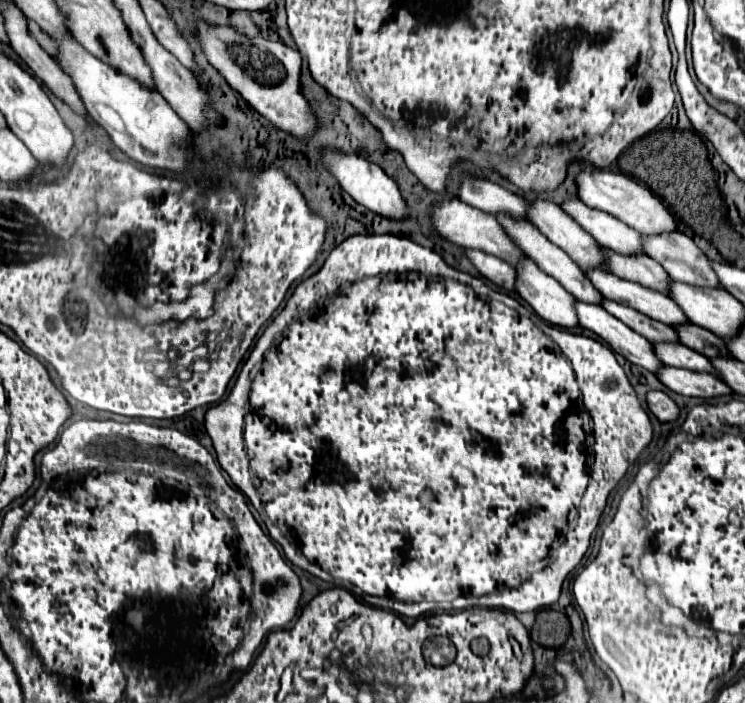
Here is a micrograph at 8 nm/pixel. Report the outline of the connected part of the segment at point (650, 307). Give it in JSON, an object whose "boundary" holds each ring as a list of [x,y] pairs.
{"boundary":[[[601,270],[587,272],[593,286],[607,298],[617,304],[625,304],[657,322],[663,322],[667,326],[681,324],[681,320],[689,320],[685,314],[681,314],[681,308],[669,300],[669,296],[655,292],[651,288],[645,288],[641,284],[623,280],[615,274],[607,274]]]}

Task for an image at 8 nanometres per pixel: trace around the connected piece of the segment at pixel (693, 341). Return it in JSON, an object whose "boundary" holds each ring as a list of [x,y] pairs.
{"boundary":[[[681,324],[681,326],[675,326],[675,330],[679,332],[681,344],[693,348],[695,352],[699,352],[707,358],[729,356],[729,352],[725,352],[725,348],[721,348],[721,338],[697,324]]]}

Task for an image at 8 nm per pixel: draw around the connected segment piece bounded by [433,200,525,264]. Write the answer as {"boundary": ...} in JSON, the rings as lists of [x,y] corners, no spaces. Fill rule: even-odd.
{"boundary":[[[445,200],[445,202],[437,204],[433,208],[433,224],[441,236],[445,236],[447,240],[451,240],[463,248],[481,248],[483,252],[501,256],[501,260],[505,260],[509,264],[517,264],[517,256],[525,256],[521,252],[521,248],[517,248],[517,244],[513,244],[513,240],[509,240],[509,236],[505,236],[505,232],[501,232],[501,224],[497,224],[497,220],[493,220],[491,214],[479,212],[477,208],[473,208],[461,200]]]}

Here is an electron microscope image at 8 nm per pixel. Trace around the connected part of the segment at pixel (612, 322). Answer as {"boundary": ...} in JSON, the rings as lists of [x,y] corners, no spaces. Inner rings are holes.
{"boundary":[[[577,302],[577,314],[579,314],[581,326],[601,336],[613,348],[613,352],[621,354],[631,364],[643,366],[645,370],[657,374],[657,368],[663,362],[659,362],[657,356],[653,356],[653,346],[649,340],[629,330],[615,316],[609,316],[609,312],[605,312],[605,308],[601,306]]]}

